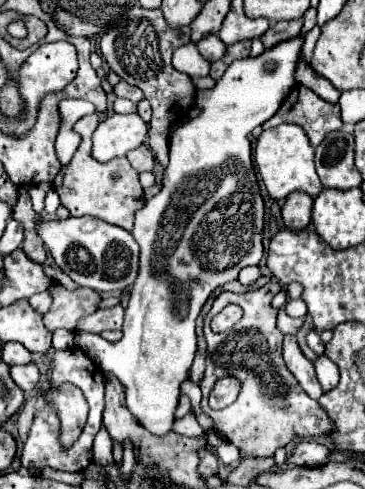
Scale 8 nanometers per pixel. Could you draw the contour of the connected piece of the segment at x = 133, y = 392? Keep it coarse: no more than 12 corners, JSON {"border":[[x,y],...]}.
{"border":[[304,36],[232,62],[136,212],[124,336],[76,332],[152,434],[210,294],[264,258],[248,134]]}

